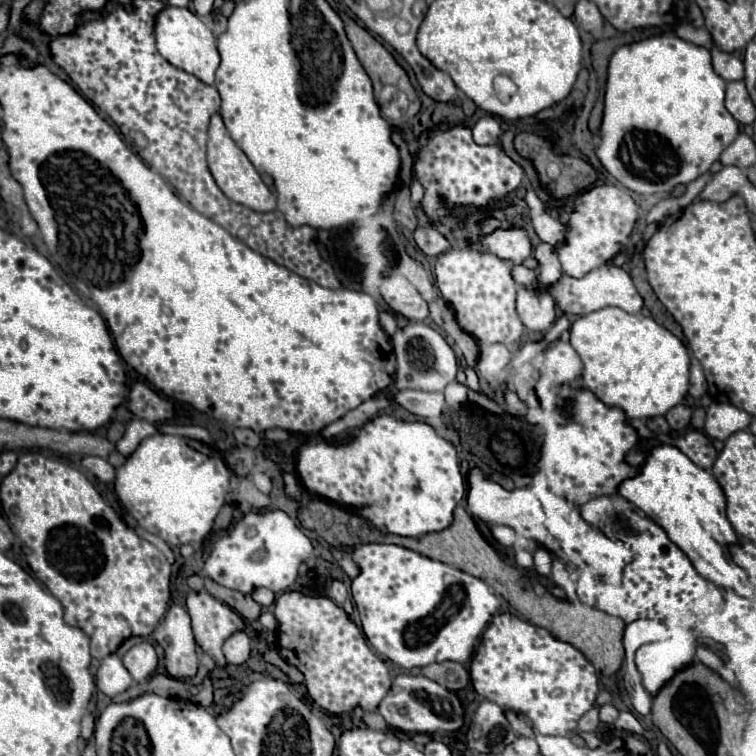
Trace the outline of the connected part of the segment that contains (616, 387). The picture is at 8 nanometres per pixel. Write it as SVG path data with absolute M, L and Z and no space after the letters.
M603 307L589 315L577 317L571 323L569 343L583 361L583 375L575 387L589 387L609 407L621 407L631 419L647 419L665 415L671 407L683 401L689 389L689 351L679 337L661 327L655 319L641 313L631 315L619 307Z

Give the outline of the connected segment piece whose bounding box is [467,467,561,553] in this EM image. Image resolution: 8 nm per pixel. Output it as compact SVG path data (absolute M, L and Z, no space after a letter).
M473 467L467 475L467 483L469 483L469 491L467 491L467 511L469 515L473 515L475 519L481 519L485 523L491 525L507 525L511 527L517 535L525 537L525 539L535 539L539 545L543 545L549 551L557 551L561 553L557 541L549 535L549 531L543 527L545 521L545 511L541 501L527 489L513 489L507 491L503 489L499 483L495 483L493 479L489 479L479 467Z

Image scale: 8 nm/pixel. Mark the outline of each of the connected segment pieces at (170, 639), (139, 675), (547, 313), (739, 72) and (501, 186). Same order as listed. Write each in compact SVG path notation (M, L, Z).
M179 605L169 607L163 621L155 627L149 641L157 641L165 651L167 673L175 679L187 679L197 673L197 649L187 611Z
M143 641L139 645L133 645L125 653L123 665L127 667L127 671L131 673L131 677L137 683L147 681L147 677L157 669L157 653L155 653L155 647L149 641Z
M523 287L517 289L517 315L525 329L545 333L555 321L555 301L549 295L535 295L525 291Z
M717 47L711 49L711 57L713 57L713 69L717 71L717 75L721 75L725 81L737 81L743 79L743 63L741 59L737 59L731 53L719 51Z
M461 125L439 127L433 131L433 137L429 137L429 133L421 135L415 173L419 183L425 187L421 205L431 219L451 213L451 207L445 205L487 207L489 201L503 199L515 191L525 177L523 169L503 153L499 143L477 145L471 137L471 129Z

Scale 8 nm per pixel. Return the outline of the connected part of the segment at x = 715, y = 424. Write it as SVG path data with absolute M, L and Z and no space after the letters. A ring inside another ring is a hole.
M711 403L707 407L705 433L711 439L725 441L729 435L747 429L751 419L753 417L747 411L741 411L735 405L729 405L729 403Z

